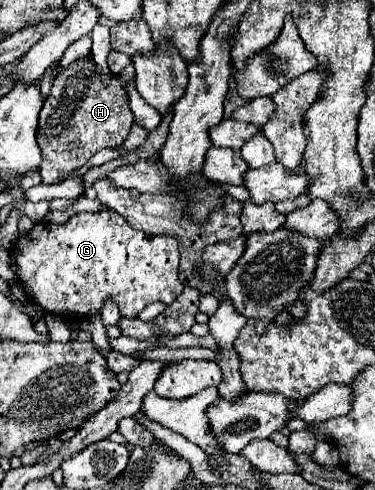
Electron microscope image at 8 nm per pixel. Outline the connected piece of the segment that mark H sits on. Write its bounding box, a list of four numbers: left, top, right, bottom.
[36,57,134,183]

